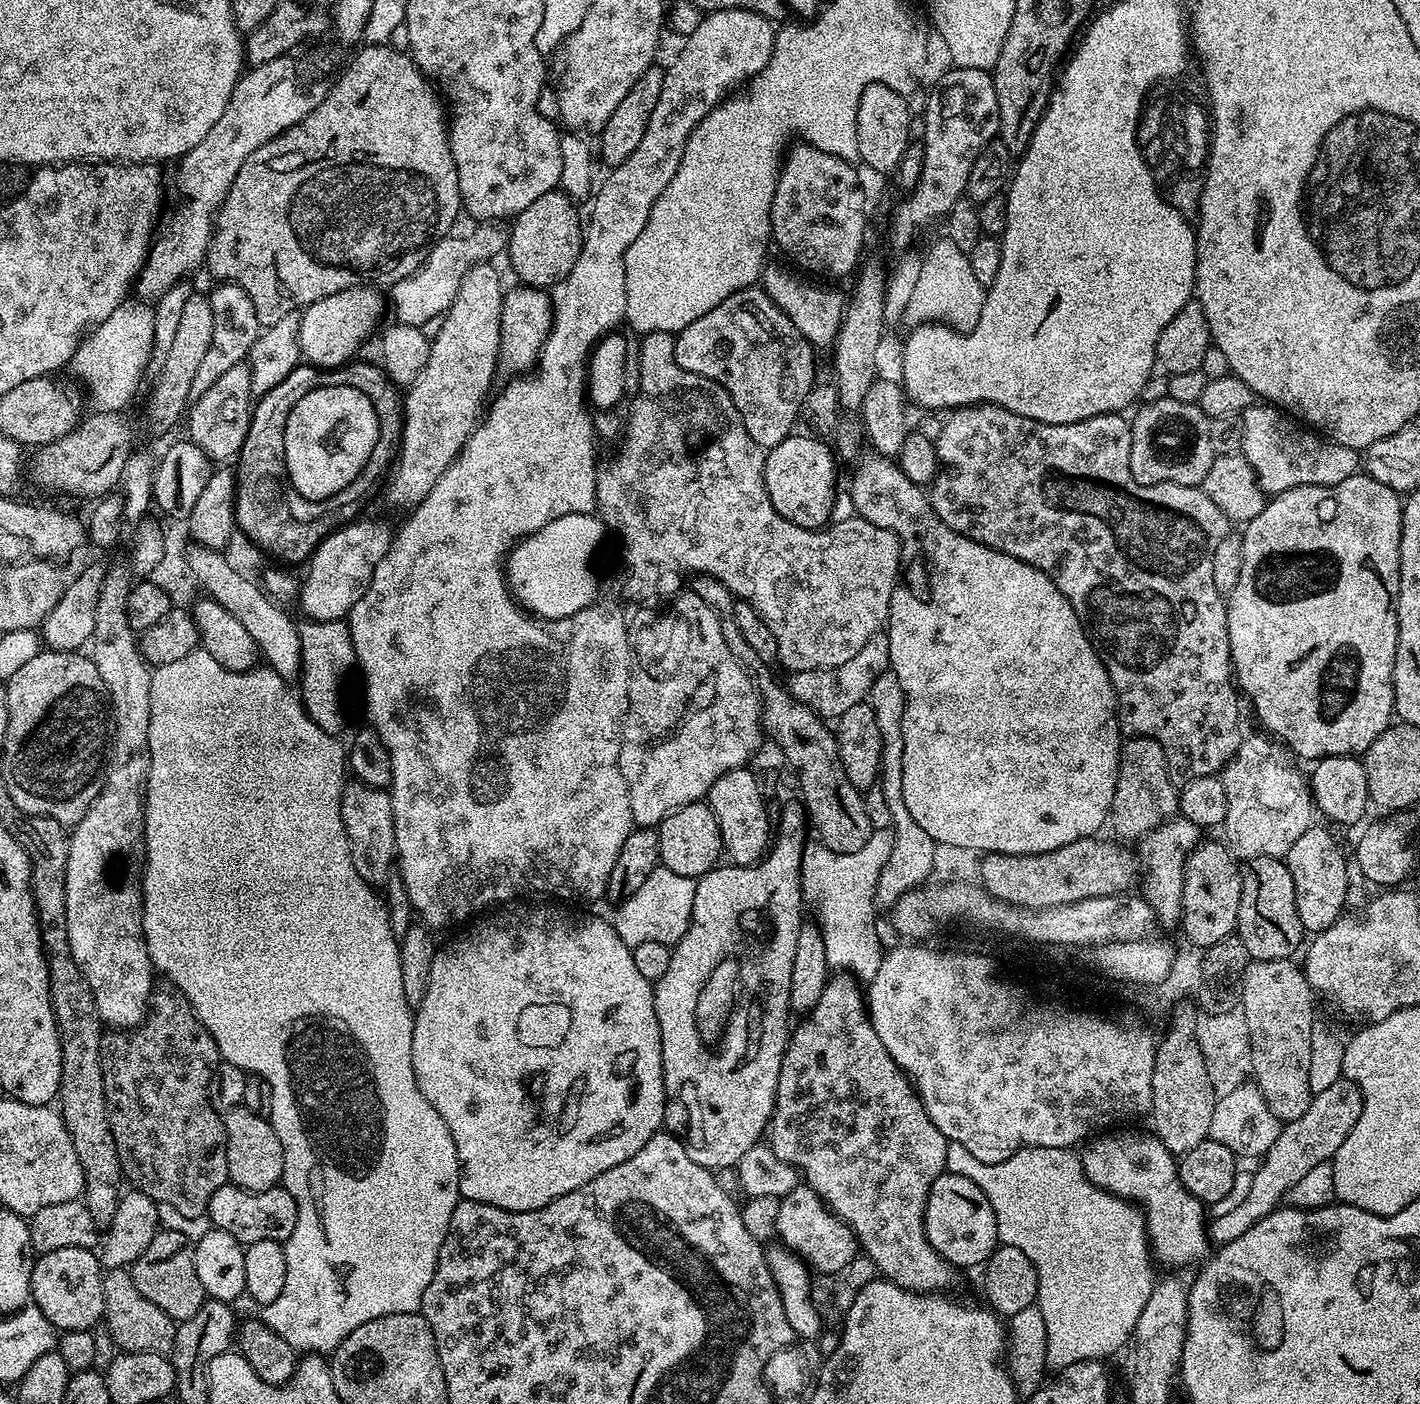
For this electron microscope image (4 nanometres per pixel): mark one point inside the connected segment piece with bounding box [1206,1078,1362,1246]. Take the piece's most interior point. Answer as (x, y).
(1311, 1140)

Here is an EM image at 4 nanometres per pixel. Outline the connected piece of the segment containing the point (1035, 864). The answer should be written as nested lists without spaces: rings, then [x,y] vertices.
[[[1087,836],[1038,856],[1006,856],[990,852],[979,863],[978,876],[983,880],[982,887],[994,899],[1022,908],[1056,908],[1083,899],[1127,893],[1136,880],[1137,857],[1133,853],[1131,856],[1123,843],[1111,844],[1100,839]]]

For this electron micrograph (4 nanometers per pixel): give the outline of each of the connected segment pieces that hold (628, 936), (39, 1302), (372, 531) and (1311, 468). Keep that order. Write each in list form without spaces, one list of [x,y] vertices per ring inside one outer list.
[[[658,866],[624,900],[619,901],[614,919],[614,927],[618,938],[626,942],[629,948],[639,946],[642,942],[662,942],[674,946],[686,934],[686,930],[692,925],[692,907],[694,906],[694,894],[696,893],[696,880],[691,876],[674,874],[674,870]]]
[[[63,1248],[41,1252],[32,1262],[30,1286],[34,1302],[51,1322],[53,1329],[64,1334],[87,1332],[95,1329],[96,1323],[99,1325],[103,1321],[103,1281],[101,1257],[90,1248]]]
[[[357,519],[321,540],[310,557],[308,573],[298,588],[300,608],[308,620],[344,620],[366,594],[370,578],[392,544],[393,529],[380,520]]]
[[[1267,402],[1251,404],[1240,416],[1240,421],[1240,452],[1250,462],[1265,494],[1285,492],[1298,486],[1334,486],[1357,475],[1361,467],[1362,456],[1357,449],[1342,446],[1323,434],[1317,434]]]

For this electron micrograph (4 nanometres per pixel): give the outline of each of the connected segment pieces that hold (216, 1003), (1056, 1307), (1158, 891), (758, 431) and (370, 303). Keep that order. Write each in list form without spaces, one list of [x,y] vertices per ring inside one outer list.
[[[197,646],[186,658],[177,658],[175,662],[166,662],[152,668],[152,681],[150,682],[150,774],[148,775],[148,789],[144,791],[144,842],[142,845],[142,887],[144,889],[144,937],[148,953],[152,959],[152,967],[169,980],[171,987],[179,995],[188,1000],[193,1012],[202,1022],[202,1026],[214,1038],[220,1051],[220,1059],[226,1063],[240,1067],[244,1073],[260,1076],[270,1086],[272,1091],[271,1122],[278,1134],[278,1142],[282,1142],[284,1151],[284,1178],[282,1186],[294,1198],[298,1206],[298,1222],[294,1226],[294,1234],[283,1241],[286,1254],[286,1286],[282,1286],[282,1294],[274,1298],[274,1302],[263,1305],[262,1319],[274,1334],[286,1338],[290,1346],[300,1354],[331,1354],[340,1343],[350,1334],[350,1330],[358,1330],[362,1322],[370,1322],[374,1318],[382,1318],[386,1314],[406,1314],[419,1312],[422,1294],[426,1286],[434,1278],[434,1270],[438,1262],[438,1254],[442,1250],[442,1242],[448,1233],[453,1207],[460,1203],[460,1159],[456,1156],[456,1143],[438,1110],[426,1102],[426,1094],[416,1081],[414,1062],[412,1061],[412,1021],[414,1008],[406,1002],[406,994],[402,991],[402,966],[400,965],[400,942],[390,930],[388,910],[383,899],[376,897],[377,889],[367,884],[361,876],[356,874],[348,850],[348,835],[344,833],[344,823],[340,814],[340,796],[346,787],[346,748],[340,745],[337,737],[326,734],[322,726],[318,726],[298,699],[297,693],[292,692],[289,683],[281,679],[274,670],[267,666],[251,668],[249,672],[235,672],[218,666],[214,658],[202,646]]]
[[[949,1143],[946,1150],[946,1169],[949,1172],[958,1174],[959,1176],[965,1176],[970,1178],[970,1182],[974,1182],[974,1186],[978,1186],[978,1190],[982,1190],[982,1194],[986,1194],[986,1198],[990,1198],[990,1206],[994,1206],[994,1218],[998,1222],[998,1241],[1003,1246],[1014,1246],[1018,1250],[1022,1250],[1022,1254],[1026,1254],[1026,1258],[1030,1258],[1030,1262],[1034,1266],[1034,1270],[1038,1274],[1038,1294],[1036,1295],[1035,1305],[1042,1310],[1042,1319],[1046,1322],[1046,1362],[1049,1369],[1053,1373],[1062,1372],[1075,1364],[1086,1364],[1092,1360],[1098,1360],[1101,1362],[1107,1361],[1107,1356],[1112,1356],[1120,1347],[1127,1345],[1132,1338],[1132,1331],[1134,1326],[1138,1326],[1138,1318],[1142,1315],[1142,1310],[1146,1307],[1146,1298],[1150,1298],[1150,1290],[1154,1283],[1154,1275],[1152,1276],[1152,1264],[1154,1265],[1154,1257],[1150,1251],[1150,1245],[1148,1243],[1148,1237],[1144,1230],[1144,1217],[1129,1201],[1122,1200],[1118,1196],[1112,1196],[1104,1188],[1094,1186],[1094,1182],[1090,1182],[1086,1178],[1086,1174],[1082,1170],[1082,1162],[1079,1155],[1072,1148],[1055,1148],[1054,1146],[1038,1146],[1037,1148],[1020,1148],[1017,1152],[1012,1153],[1010,1158],[1006,1158],[1002,1162],[997,1164],[987,1164],[986,1162],[978,1162],[978,1158],[974,1158],[974,1154],[970,1154],[970,1150],[966,1150],[966,1146],[961,1144]]]
[[[1173,818],[1158,826],[1139,841],[1138,860],[1148,867],[1148,892],[1146,899],[1158,913],[1159,923],[1172,924],[1181,919],[1182,890],[1184,889],[1184,867],[1188,864],[1188,855],[1201,843],[1201,829],[1196,828],[1189,820]]]
[[[753,286],[730,294],[730,298],[714,306],[710,314],[702,314],[698,322],[690,322],[690,326],[675,333],[674,339],[678,366],[682,366],[682,370],[702,374],[726,389],[750,438],[754,438],[759,448],[773,448],[787,436],[793,435],[792,427],[799,416],[800,407],[818,380],[816,360],[812,357],[814,348],[783,310],[769,298],[763,287]]]
[[[372,286],[342,290],[303,309],[298,326],[301,357],[311,367],[321,370],[335,370],[347,365],[355,357],[352,355],[371,338],[372,331],[381,327],[380,315],[383,314],[384,308],[386,312],[386,300],[376,292],[379,291]]]

